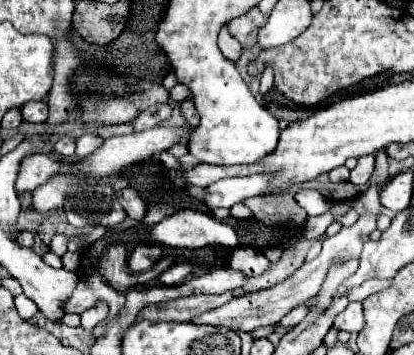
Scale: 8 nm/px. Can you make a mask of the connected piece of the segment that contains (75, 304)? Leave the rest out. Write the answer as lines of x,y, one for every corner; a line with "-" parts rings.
93,275
85,281
79,281
73,295
65,301
65,311
67,313
83,313
89,307
95,307
99,301
109,305
109,315
105,321
99,323
99,327
95,327
95,337
101,337
105,333
105,327
109,321
113,321
119,311
125,305
125,295
121,291
115,291
111,285
107,285
107,281
103,281
101,275

